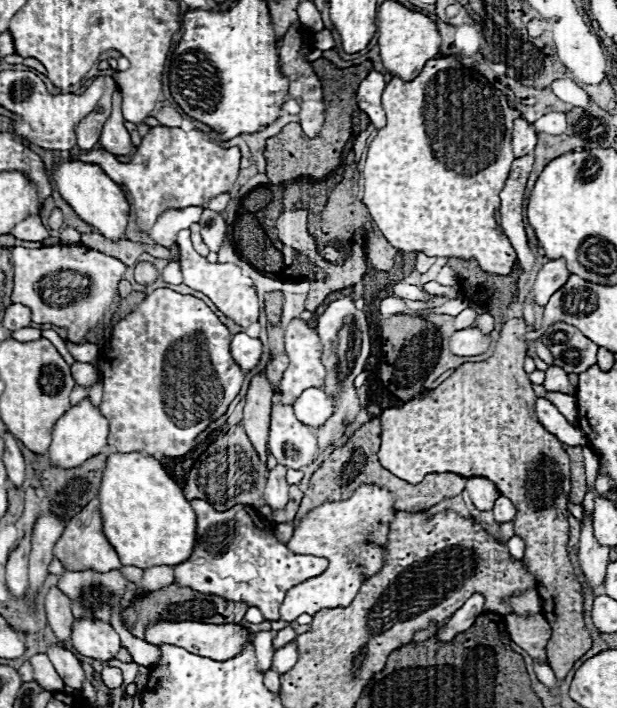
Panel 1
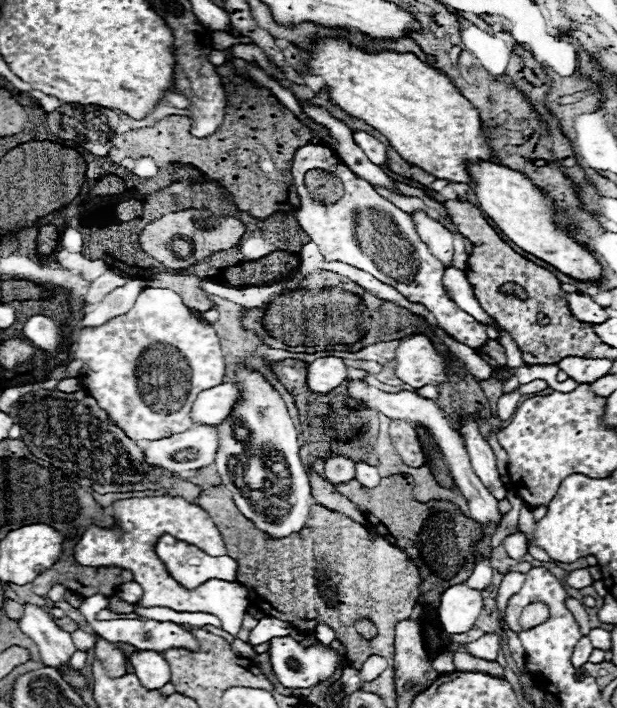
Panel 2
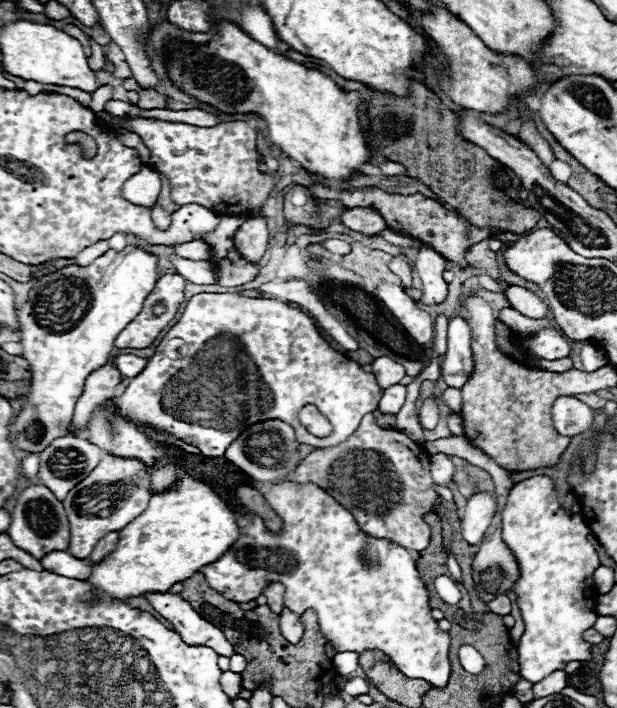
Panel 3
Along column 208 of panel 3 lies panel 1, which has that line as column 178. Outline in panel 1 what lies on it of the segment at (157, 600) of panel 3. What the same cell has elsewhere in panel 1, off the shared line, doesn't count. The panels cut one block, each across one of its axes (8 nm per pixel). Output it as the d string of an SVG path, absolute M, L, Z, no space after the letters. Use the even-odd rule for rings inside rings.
M156 622L152 626L146 628L146 642L150 644L170 644L170 646L178 646L184 648L186 652L204 656L204 658L212 658L212 660L230 660L234 656L238 656L246 644L252 644L250 632L248 628L244 628L242 624L198 624L198 622Z

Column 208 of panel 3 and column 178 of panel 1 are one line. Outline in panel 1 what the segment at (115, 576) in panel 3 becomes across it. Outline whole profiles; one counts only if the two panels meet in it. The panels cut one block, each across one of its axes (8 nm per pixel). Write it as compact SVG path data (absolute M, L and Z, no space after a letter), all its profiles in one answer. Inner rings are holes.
M112 452L98 488L104 536L124 566L174 566L188 560L196 542L196 516L162 464L140 452Z

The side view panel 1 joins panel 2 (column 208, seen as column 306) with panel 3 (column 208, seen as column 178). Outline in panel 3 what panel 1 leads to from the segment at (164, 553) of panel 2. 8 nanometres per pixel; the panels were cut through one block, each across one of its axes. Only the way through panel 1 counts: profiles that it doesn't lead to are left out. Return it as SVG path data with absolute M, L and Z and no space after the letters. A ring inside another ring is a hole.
M312 482L270 484L262 488L262 494L282 518L282 530L270 532L258 516L250 512L236 512L240 536L216 562L202 568L208 586L224 598L240 604L256 600L268 584L280 582L286 588L286 608L296 616L302 616L306 610L314 610L324 638L336 652L378 648L388 654L396 668L408 678L428 680L436 688L446 688L450 678L450 636L438 628L438 622L430 614L428 590L416 570L412 554L390 540L364 534L354 516Z

